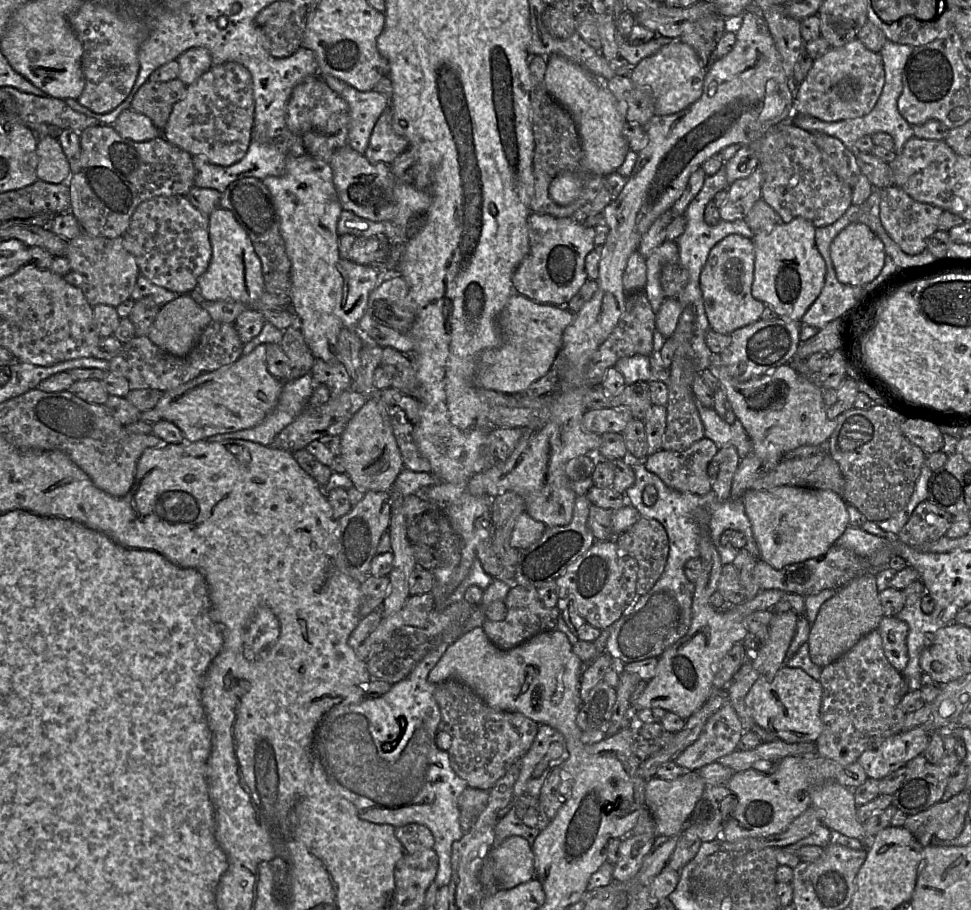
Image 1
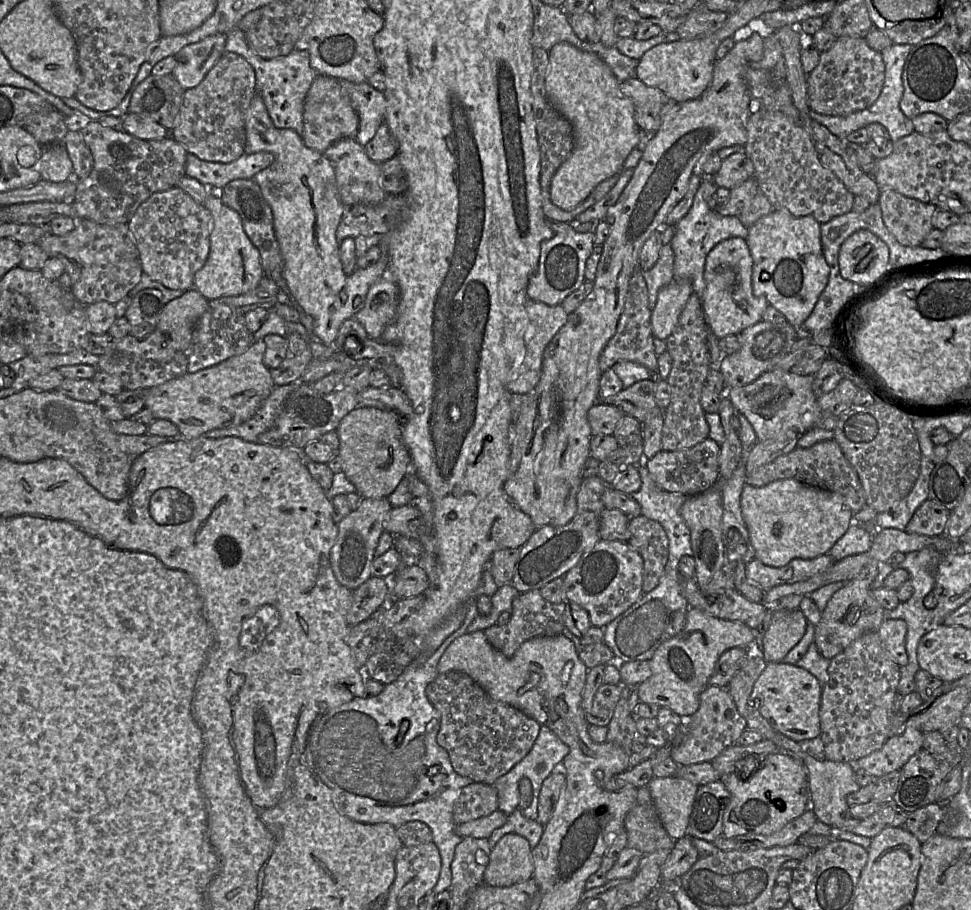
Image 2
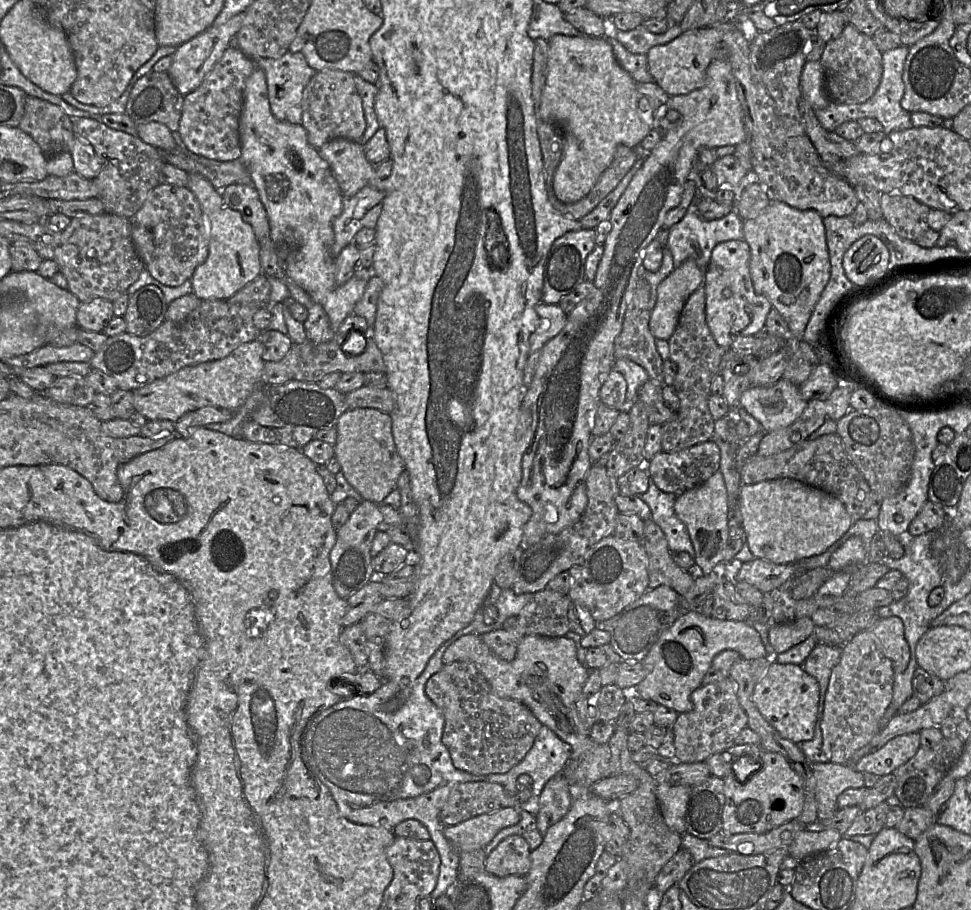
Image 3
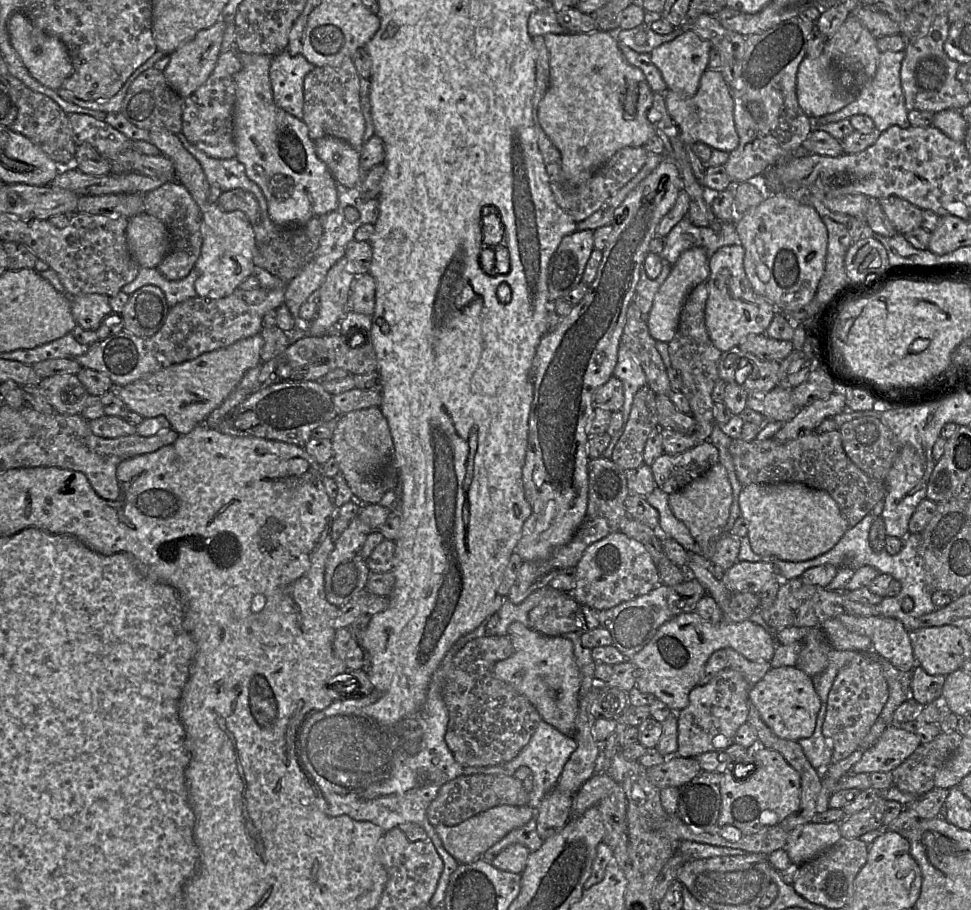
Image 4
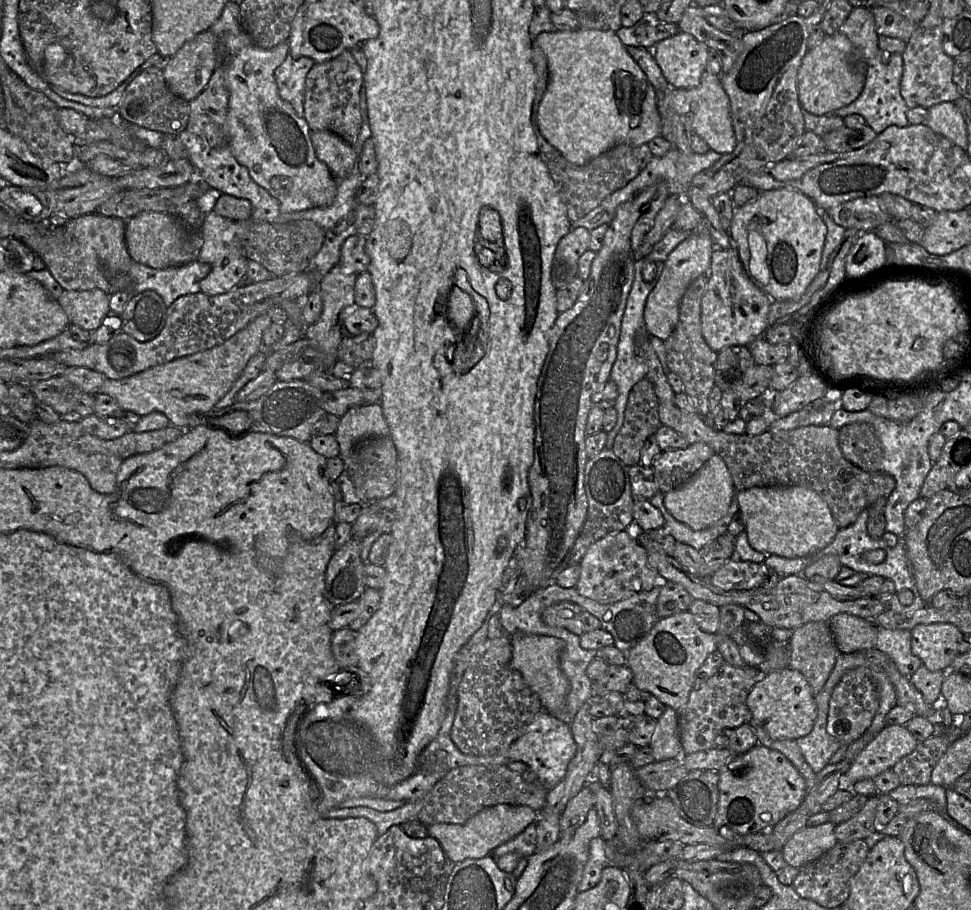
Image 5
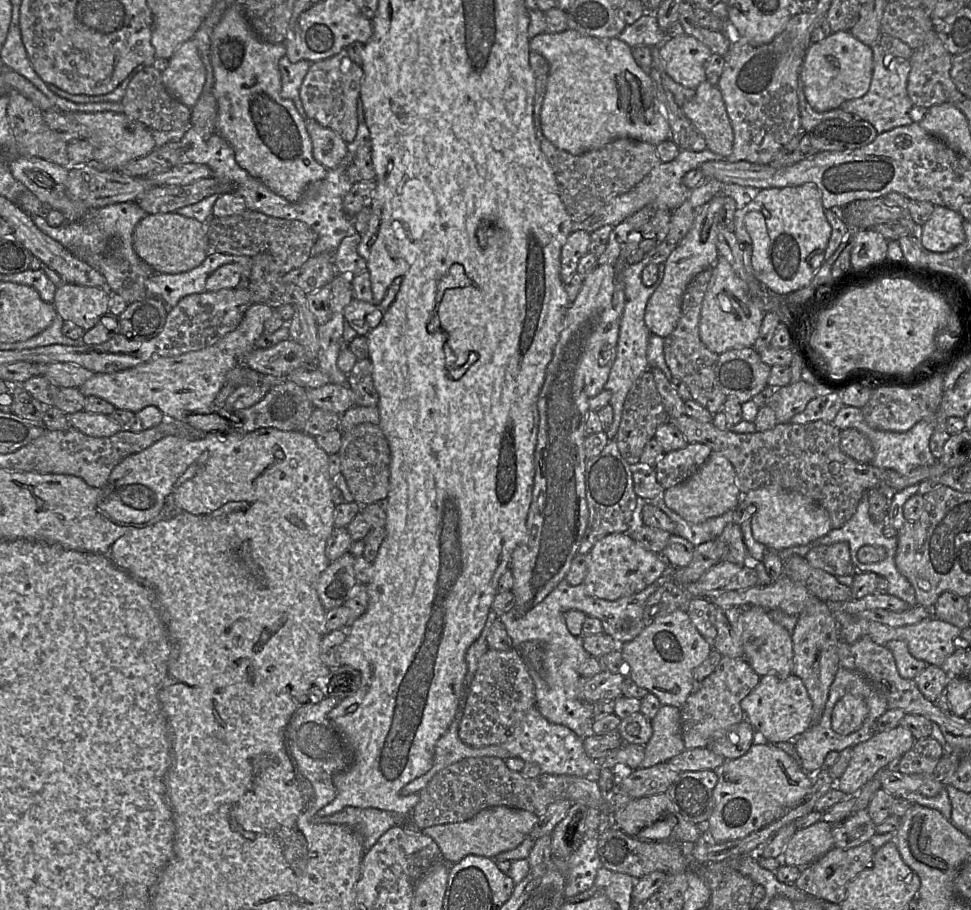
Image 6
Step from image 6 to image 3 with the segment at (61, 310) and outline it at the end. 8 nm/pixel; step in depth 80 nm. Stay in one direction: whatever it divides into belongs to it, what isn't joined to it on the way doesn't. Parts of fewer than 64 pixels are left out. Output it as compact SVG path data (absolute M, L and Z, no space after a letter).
M100 297L80 303L76 314L77 326L92 332L102 332L113 317L113 303Z

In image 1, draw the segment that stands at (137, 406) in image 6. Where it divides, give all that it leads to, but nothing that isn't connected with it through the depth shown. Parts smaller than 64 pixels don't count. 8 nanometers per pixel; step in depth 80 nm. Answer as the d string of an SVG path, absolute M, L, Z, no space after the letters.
M265 344L258 345L232 364L165 391L154 409L158 410L161 419L172 422L183 432L186 442L258 425L275 408L285 381L268 371L266 352Z

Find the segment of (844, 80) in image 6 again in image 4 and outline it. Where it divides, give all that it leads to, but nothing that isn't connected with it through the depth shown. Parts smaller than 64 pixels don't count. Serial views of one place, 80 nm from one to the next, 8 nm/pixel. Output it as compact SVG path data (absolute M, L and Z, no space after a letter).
M822 53L817 58L805 56L796 78L798 103L810 118L834 113L856 99L838 79L839 69Z

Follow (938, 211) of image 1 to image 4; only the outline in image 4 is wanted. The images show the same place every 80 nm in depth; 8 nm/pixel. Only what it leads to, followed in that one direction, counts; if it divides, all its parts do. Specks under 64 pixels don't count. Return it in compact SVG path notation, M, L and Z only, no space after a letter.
M889 196L879 199L879 202L899 234L904 235L922 227L922 210L909 201L896 196Z

